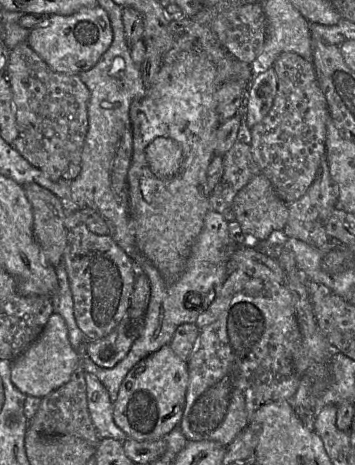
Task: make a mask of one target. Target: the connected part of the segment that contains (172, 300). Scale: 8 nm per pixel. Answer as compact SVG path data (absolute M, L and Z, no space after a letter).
M209 210L204 218L204 225L203 225L203 228L200 232L200 234L198 235L198 237L196 238L192 248L191 248L191 251L190 251L190 254L187 258L187 261L186 261L186 266L185 266L185 270L184 272L181 274L181 276L179 277L179 279L177 281L175 281L174 283L167 283L162 275L160 274L159 270L155 267L154 269L151 268L150 265L148 265L147 263L136 263L136 268L138 270L138 272L142 272L144 274L146 274L149 278L149 281L150 281L150 299L149 299L149 305L148 305L148 308L147 308L147 311L145 313L145 316L144 316L144 326L143 326L143 329L141 331L141 334L139 335L139 337L134 341L134 343L132 344L129 352L127 353L127 355L120 361L116 364L116 366L114 366L113 368L103 368L103 367L100 367L98 365L96 365L92 360L91 358L86 355L84 360L83 360L83 369L85 370L85 373L91 373L92 375L94 375L104 386L105 388L107 389L108 393L109 393L109 396L110 396L110 399L111 401L114 403L118 397L118 393L119 393L119 389L120 389L120 386L123 382L123 380L125 379L126 375L129 373L129 371L139 362L141 361L142 359L144 359L145 357L149 356L150 354L158 351L160 348L162 348L163 346L165 345L168 345L170 344L172 338L173 338L173 335L176 331L176 329L182 325L182 324L185 324L185 323L195 323L195 321L197 320L197 317L199 316L199 314L205 309L208 307L208 305L211 303L211 301L214 299L214 297L216 296L216 293L220 290L223 282L225 281L227 275L228 275L228 270L230 269L230 257L231 255L233 254L236 246L238 245L247 245L246 243L244 244L237 244L234 239L231 237L230 233L229 233L229 230L228 230L228 223L227 221L223 218L222 214L219 213L219 212L216 212L216 211L213 211L213 210Z

